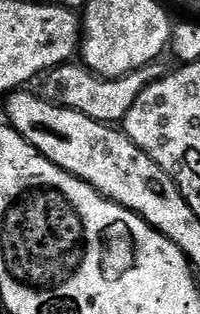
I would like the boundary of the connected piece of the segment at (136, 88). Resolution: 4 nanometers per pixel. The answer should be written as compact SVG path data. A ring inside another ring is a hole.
M161 61L149 62L147 66L141 66L139 70L133 70L130 74L119 78L101 78L100 75L92 73L81 64L55 66L45 75L44 81L46 81L47 90L45 93L48 95L49 101L72 108L92 120L118 124L128 116L128 108L132 108L132 104L136 104L136 96L140 96L140 92L144 92L144 88L148 88L148 84L160 80L168 73L167 67L162 67L162 65Z

